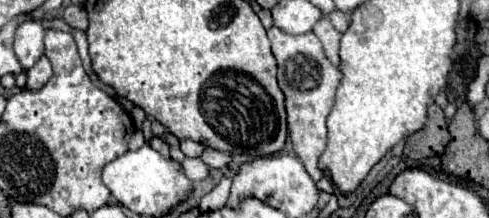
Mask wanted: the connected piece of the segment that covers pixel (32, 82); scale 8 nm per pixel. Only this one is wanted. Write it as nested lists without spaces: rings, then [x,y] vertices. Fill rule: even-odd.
[[[42,56],[30,70],[26,70],[26,88],[28,90],[40,90],[52,76],[52,64],[48,62],[46,56]]]

